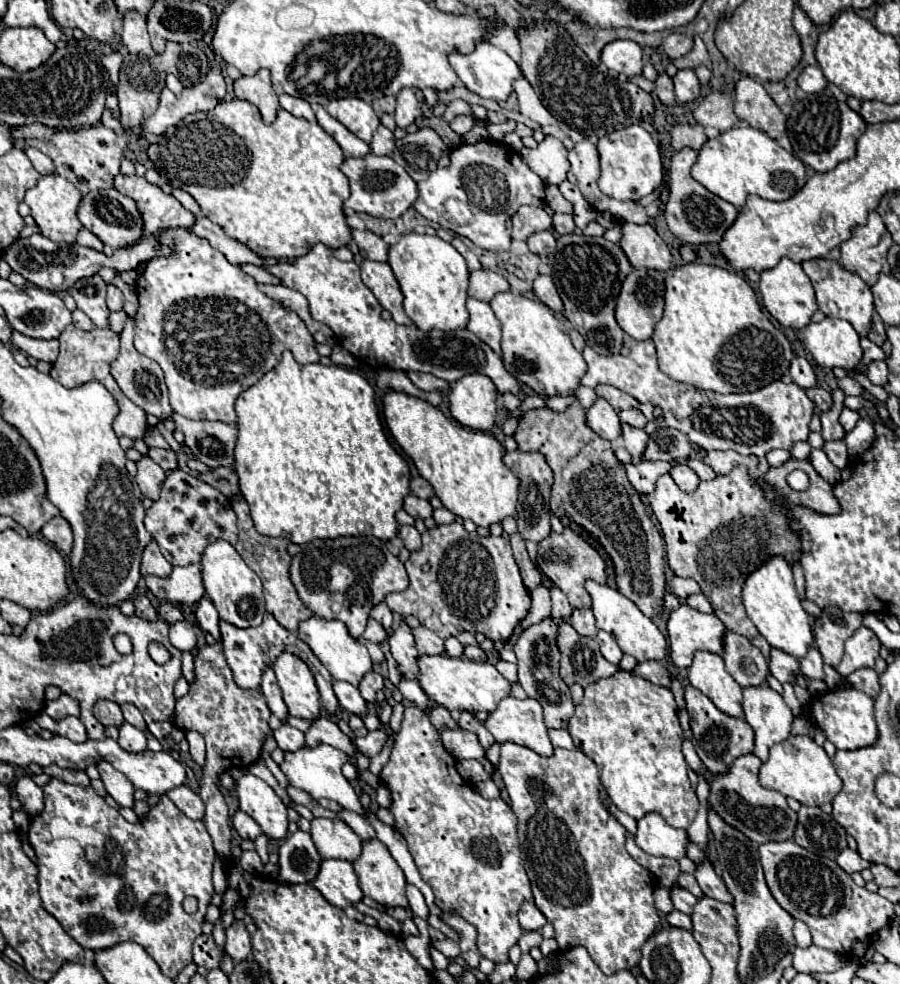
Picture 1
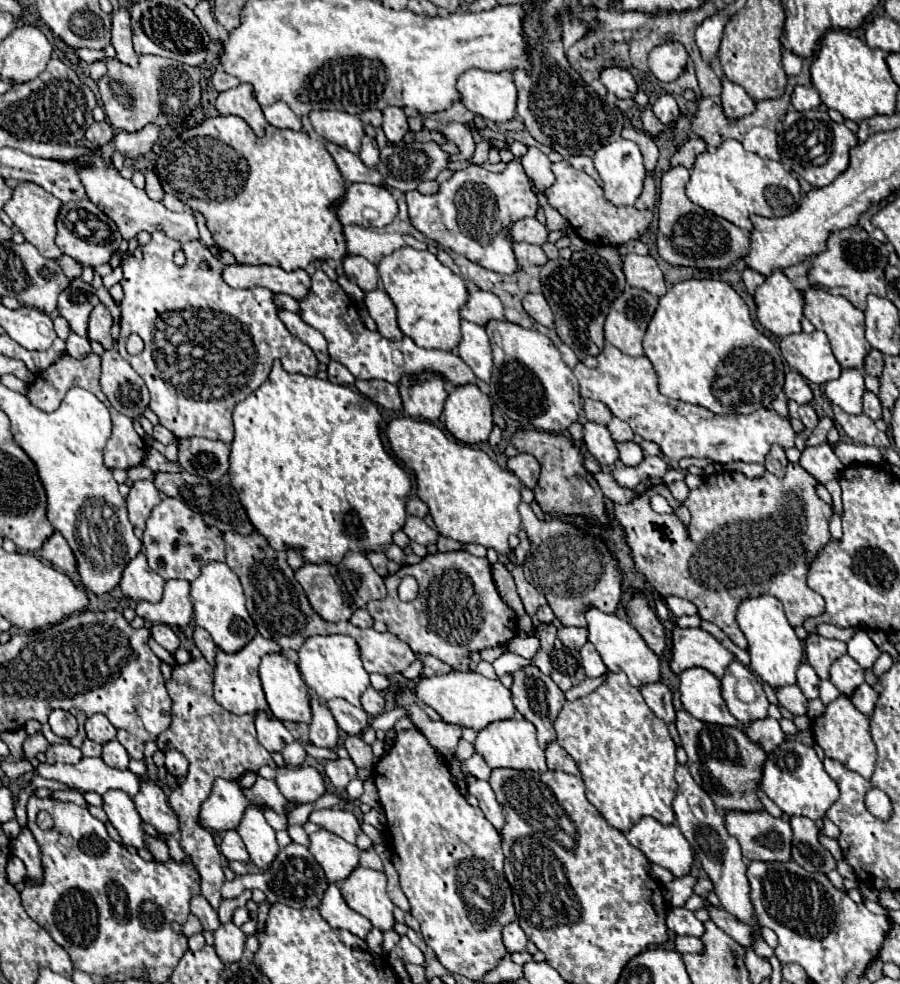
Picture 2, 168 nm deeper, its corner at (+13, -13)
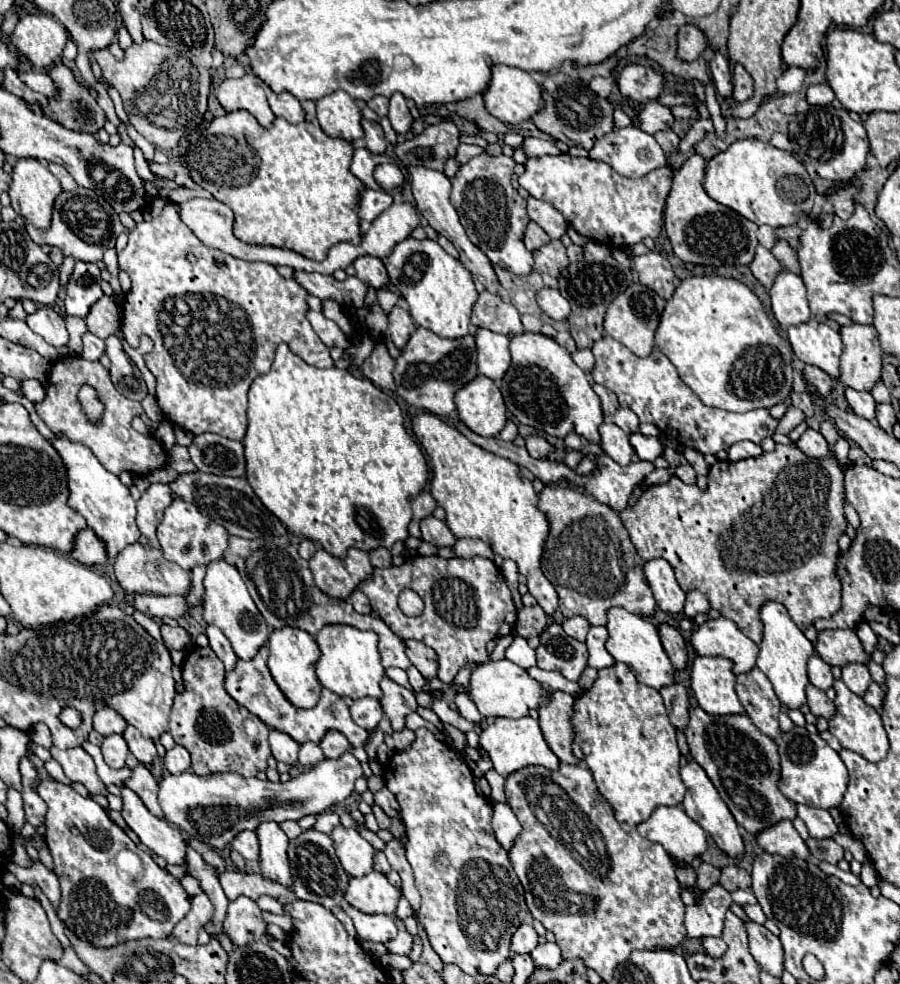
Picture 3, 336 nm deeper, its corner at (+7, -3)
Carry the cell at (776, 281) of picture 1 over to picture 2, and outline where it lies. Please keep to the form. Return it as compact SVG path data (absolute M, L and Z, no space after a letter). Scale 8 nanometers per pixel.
M779 270L765 278L755 290L757 320L773 336L787 336L801 332L803 298L793 282Z

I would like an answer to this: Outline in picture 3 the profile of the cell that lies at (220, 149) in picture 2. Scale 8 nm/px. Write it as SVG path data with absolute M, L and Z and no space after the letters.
M235 110L221 118L213 118L203 134L195 132L189 136L189 146L183 154L191 178L235 212L233 232L239 240L247 244L287 248L317 262L323 262L329 248L339 242L361 242L357 208L365 186L351 174L351 158L351 142L331 138L311 122L289 124L285 118L275 118L271 128L263 128L247 110Z

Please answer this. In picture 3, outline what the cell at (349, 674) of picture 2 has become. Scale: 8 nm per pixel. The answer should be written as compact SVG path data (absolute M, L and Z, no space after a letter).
M327 624L317 632L317 644L321 648L321 658L317 662L317 678L325 688L339 696L347 698L381 698L383 692L379 688L381 678L385 676L385 668L381 666L381 656L377 648L377 634L369 630L359 630L347 624Z

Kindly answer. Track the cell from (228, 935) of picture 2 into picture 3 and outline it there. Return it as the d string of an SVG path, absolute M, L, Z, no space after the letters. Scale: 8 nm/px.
M239 896L237 900L229 902L229 910L227 910L223 928L227 936L233 940L233 944L245 946L265 936L267 924L263 920L259 906L247 896Z

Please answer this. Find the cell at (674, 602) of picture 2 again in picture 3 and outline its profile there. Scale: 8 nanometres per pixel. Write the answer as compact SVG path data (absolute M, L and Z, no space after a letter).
M689 592L687 594L687 602L685 602L685 614L689 616L689 618L695 618L697 614L701 614L701 612L709 612L709 600L707 600L707 596L705 594L701 594L701 592Z

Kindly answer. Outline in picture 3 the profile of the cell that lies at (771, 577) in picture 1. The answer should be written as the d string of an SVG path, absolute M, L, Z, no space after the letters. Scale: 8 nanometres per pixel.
M767 602L761 610L763 620L763 642L759 644L759 656L757 656L757 668L769 678L773 684L773 690L779 698L779 702L787 708L801 708L807 704L805 688L809 684L807 678L807 660L813 654L813 644L805 638L805 634L791 622L787 610L779 606L779 602Z

